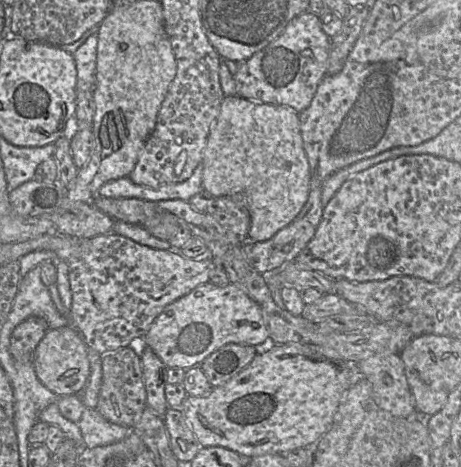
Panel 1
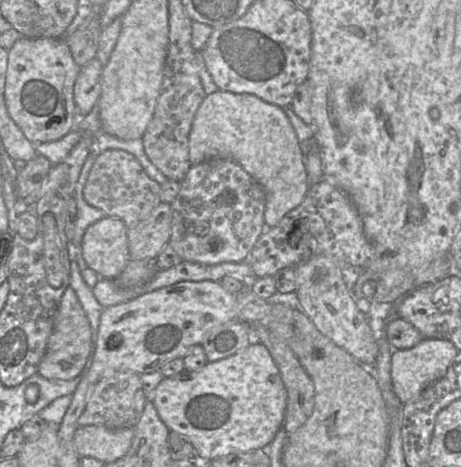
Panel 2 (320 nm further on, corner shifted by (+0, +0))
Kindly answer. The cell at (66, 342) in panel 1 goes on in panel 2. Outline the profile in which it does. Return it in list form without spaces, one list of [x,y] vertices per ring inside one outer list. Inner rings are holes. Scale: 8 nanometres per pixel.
[[[68,286],[54,317],[53,330],[48,338],[45,353],[39,363],[37,373],[50,380],[70,380],[82,374],[91,352],[91,328],[86,313],[75,291]]]

